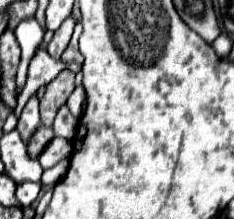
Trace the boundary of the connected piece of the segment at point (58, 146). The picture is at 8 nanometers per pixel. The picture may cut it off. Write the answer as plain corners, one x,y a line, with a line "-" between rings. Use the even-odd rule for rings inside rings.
52,138
46,148
42,150
42,154
38,156
42,168
52,168
54,164
58,164
66,154
70,152
70,144
66,142
66,138

